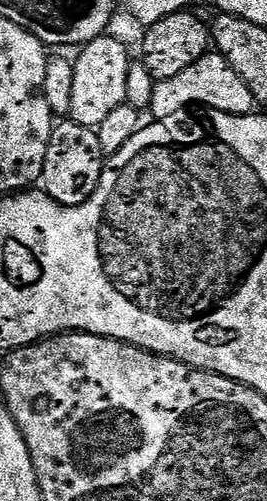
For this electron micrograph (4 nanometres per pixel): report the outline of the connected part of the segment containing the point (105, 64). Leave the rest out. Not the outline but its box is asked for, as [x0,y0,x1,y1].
[70,38,130,127]

